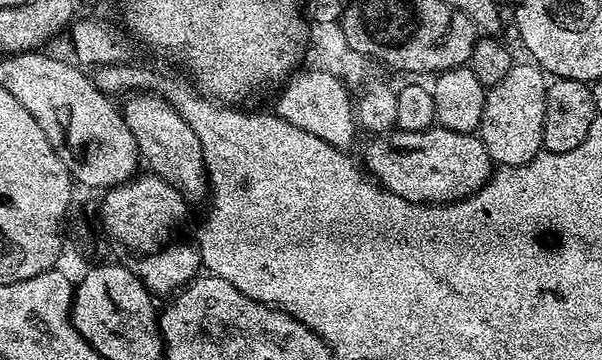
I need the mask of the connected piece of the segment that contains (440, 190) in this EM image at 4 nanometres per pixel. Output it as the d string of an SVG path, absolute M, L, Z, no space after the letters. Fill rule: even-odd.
M441 126L419 132L391 131L378 134L366 144L364 168L392 194L417 204L451 204L480 190L490 179L492 161L477 135Z

